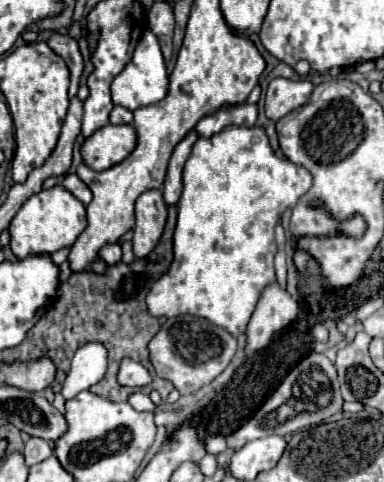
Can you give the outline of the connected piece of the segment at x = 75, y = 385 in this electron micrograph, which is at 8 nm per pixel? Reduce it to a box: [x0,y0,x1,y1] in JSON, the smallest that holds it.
[62,344,106,400]

